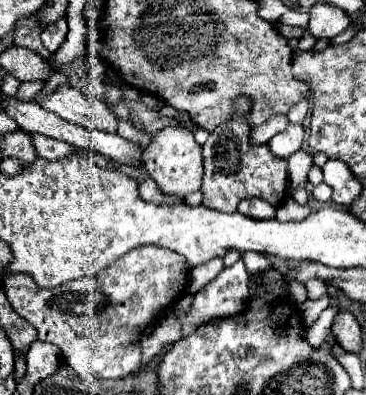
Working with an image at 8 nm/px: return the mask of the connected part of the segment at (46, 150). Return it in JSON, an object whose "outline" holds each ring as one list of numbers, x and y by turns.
{"outline":[[29,132,29,136,31,136,31,142,33,142,33,146,35,146,35,150,41,158,61,160,61,158,75,152,75,148,67,146,67,142,59,142,55,138,47,138,47,136,41,136,41,134,31,134,31,132]]}

